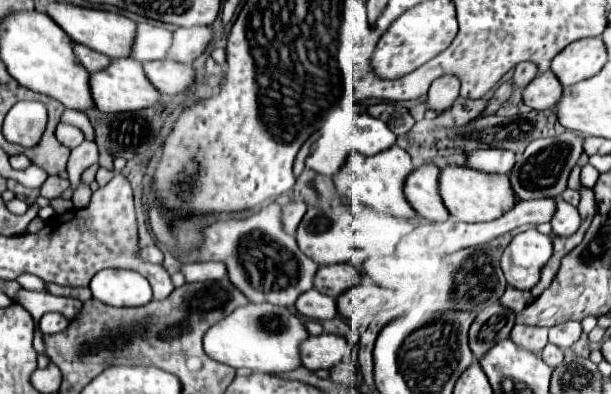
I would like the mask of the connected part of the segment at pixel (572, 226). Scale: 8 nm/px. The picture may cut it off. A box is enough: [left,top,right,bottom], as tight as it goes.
[550,197,580,239]

